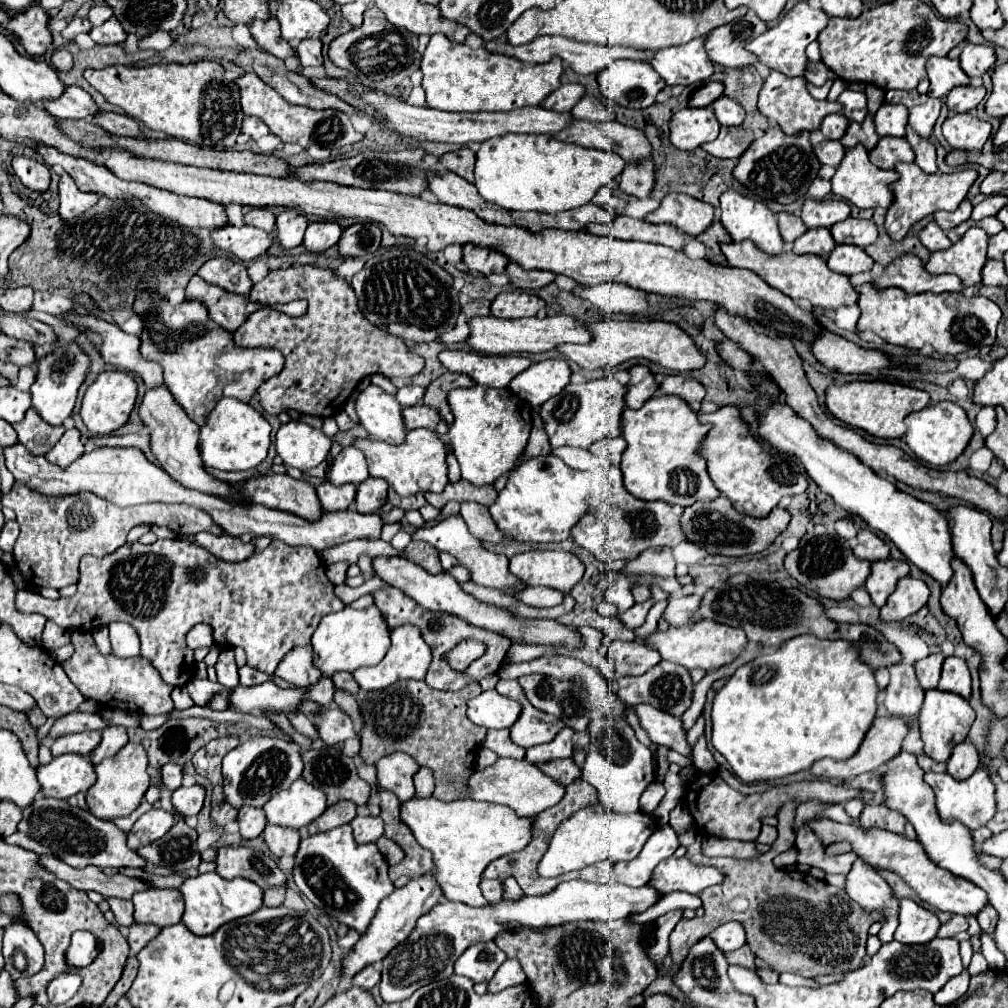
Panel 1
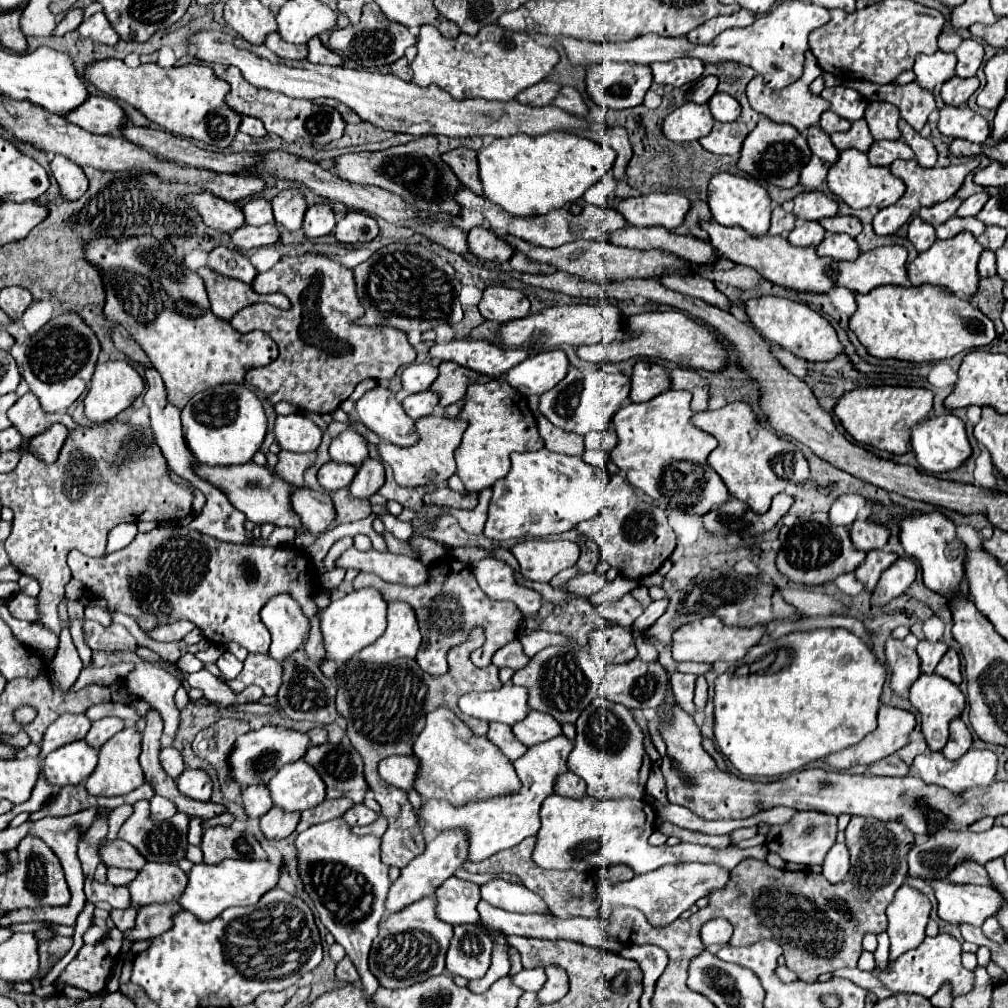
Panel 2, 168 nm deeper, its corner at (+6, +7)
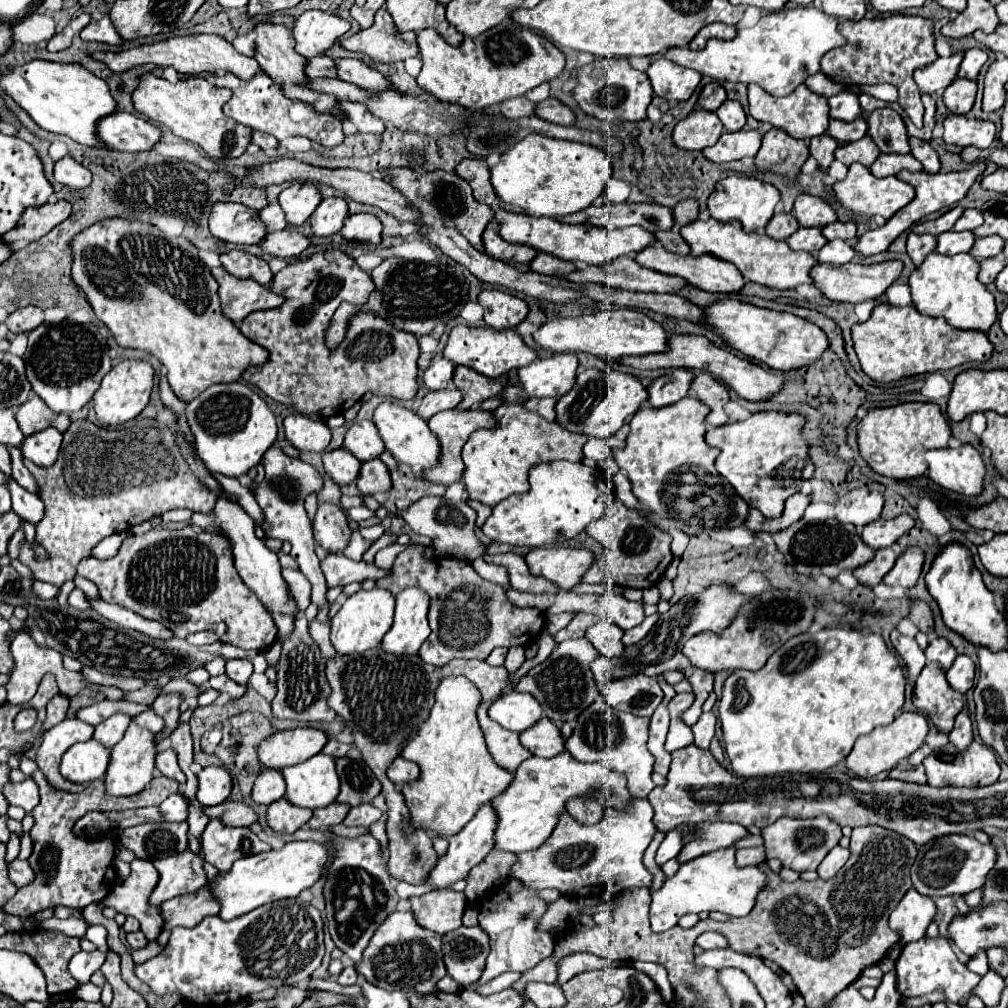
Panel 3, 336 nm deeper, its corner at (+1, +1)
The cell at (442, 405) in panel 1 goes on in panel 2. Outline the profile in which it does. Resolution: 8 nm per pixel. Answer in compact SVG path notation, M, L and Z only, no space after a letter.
M441 363L439 365L439 375L429 387L429 391L439 395L439 405L447 407L459 399L463 399L467 385L471 383L483 383L487 377L473 373L471 369L465 369L457 363Z

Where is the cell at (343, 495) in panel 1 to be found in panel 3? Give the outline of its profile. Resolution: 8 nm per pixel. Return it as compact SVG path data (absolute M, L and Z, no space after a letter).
M344 447L324 453L322 461L324 461L326 475L328 475L330 479L334 479L334 483L338 483L338 485L348 485L348 483L352 483L352 481L358 479L360 461L358 461L350 451L346 451Z

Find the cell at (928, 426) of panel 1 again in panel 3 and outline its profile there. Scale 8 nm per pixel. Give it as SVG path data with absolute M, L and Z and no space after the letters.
M972 445L928 451L926 461L930 465L928 477L942 489L960 493L968 501L984 491L986 467L980 453Z

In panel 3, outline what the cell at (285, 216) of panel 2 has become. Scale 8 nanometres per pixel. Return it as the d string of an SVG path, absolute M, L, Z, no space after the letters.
M296 181L280 193L278 201L286 213L288 223L294 227L300 227L314 213L314 209L322 201L322 195L314 183Z

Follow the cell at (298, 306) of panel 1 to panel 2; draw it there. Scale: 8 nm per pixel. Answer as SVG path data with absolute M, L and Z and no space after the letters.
M201 267L197 273L207 287L211 309L219 319L231 321L231 317L237 311L241 311L243 307L247 307L251 303L259 303L259 301L271 303L279 309L291 307L291 301L281 293L273 293L273 295L257 295L255 293L255 297L253 297L253 289L247 283L241 283L237 279L223 279L209 267Z

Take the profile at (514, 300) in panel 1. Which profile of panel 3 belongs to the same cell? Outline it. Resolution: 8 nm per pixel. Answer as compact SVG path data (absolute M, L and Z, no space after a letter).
M482 291L478 303L484 307L484 323L498 331L516 327L528 315L528 305L504 291Z

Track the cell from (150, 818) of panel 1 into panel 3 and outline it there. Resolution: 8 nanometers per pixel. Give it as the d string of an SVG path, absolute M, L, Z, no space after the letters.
M178 793L170 795L162 805L160 805L160 811L164 815L166 821L186 821L188 819L188 805L186 805L186 799Z

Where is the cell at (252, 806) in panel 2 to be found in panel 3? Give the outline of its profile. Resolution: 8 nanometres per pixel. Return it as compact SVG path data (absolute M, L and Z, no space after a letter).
M264 769L254 783L252 789L252 801L256 805L270 805L274 803L278 797L282 797L286 793L286 781L282 777L280 771L276 769Z

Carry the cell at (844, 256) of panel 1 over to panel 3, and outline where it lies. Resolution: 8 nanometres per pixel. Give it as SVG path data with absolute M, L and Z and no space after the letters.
M828 241L820 253L818 253L818 263L834 263L834 265L842 265L842 263L850 263L854 259L854 249L850 243L846 241Z

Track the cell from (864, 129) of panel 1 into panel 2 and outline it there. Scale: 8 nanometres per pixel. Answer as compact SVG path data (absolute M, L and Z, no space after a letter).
M859 119L859 121L853 121L851 123L851 129L849 131L843 131L843 133L833 133L831 135L831 141L833 145L843 151L843 149L849 149L849 147L855 147L859 151L867 151L873 143L873 135L867 127L867 121L865 119Z

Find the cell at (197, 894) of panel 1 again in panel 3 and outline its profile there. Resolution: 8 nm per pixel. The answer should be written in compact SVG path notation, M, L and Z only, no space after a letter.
M292 841L278 851L272 849L266 853L256 853L238 859L228 873L218 875L212 883L212 893L220 901L220 917L226 921L236 919L260 905L288 897L298 897L300 891L310 889L324 875L328 859L328 845L316 841Z

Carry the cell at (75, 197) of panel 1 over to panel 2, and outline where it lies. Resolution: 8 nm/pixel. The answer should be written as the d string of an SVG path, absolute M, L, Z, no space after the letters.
M57 155L51 161L51 171L53 171L53 177L57 179L61 197L67 201L77 201L89 187L83 169L61 155Z

